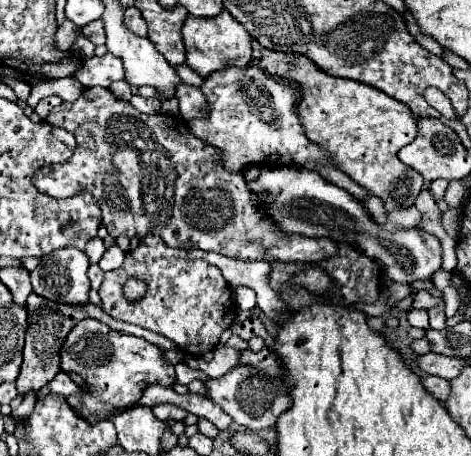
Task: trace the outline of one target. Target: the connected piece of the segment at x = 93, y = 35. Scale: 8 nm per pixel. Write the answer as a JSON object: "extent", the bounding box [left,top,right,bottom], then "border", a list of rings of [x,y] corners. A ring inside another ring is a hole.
{"extent":[82,20,106,46],"border":[[[94,20],[94,22],[86,24],[86,26],[82,28],[82,34],[84,34],[90,42],[94,42],[96,46],[98,46],[98,44],[104,44],[104,40],[106,40],[106,36],[104,36],[104,24],[102,24],[100,20]]]}

